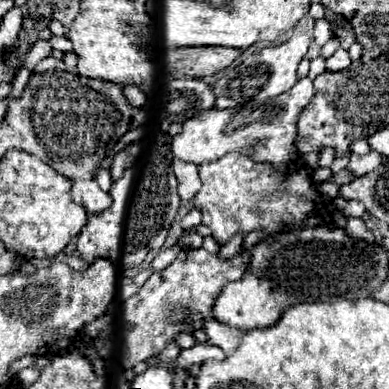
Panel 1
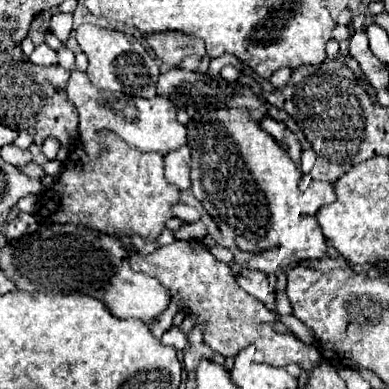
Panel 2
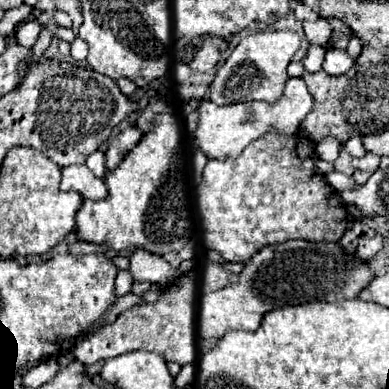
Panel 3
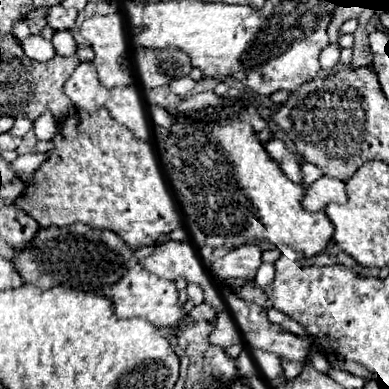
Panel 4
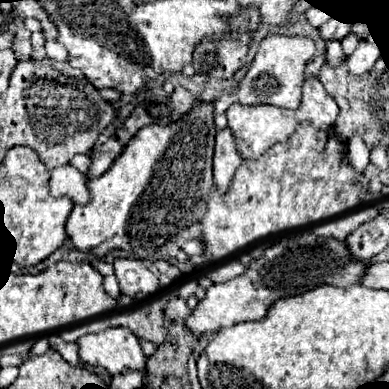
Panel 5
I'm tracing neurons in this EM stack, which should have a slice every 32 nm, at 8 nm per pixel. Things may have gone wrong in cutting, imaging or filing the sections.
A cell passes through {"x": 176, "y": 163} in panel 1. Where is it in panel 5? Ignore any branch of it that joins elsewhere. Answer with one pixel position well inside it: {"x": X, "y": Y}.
{"x": 227, "y": 159}

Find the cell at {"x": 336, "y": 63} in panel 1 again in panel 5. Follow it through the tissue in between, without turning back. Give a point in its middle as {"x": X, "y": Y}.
{"x": 364, "y": 60}

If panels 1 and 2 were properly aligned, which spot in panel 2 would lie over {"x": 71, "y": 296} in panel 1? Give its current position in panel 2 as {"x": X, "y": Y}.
{"x": 328, "y": 303}

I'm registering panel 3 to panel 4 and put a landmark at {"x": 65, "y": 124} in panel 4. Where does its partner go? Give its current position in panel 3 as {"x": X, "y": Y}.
{"x": 309, "y": 141}

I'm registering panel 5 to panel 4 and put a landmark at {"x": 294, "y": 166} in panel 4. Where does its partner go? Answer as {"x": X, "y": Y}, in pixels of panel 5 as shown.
{"x": 98, "y": 162}

